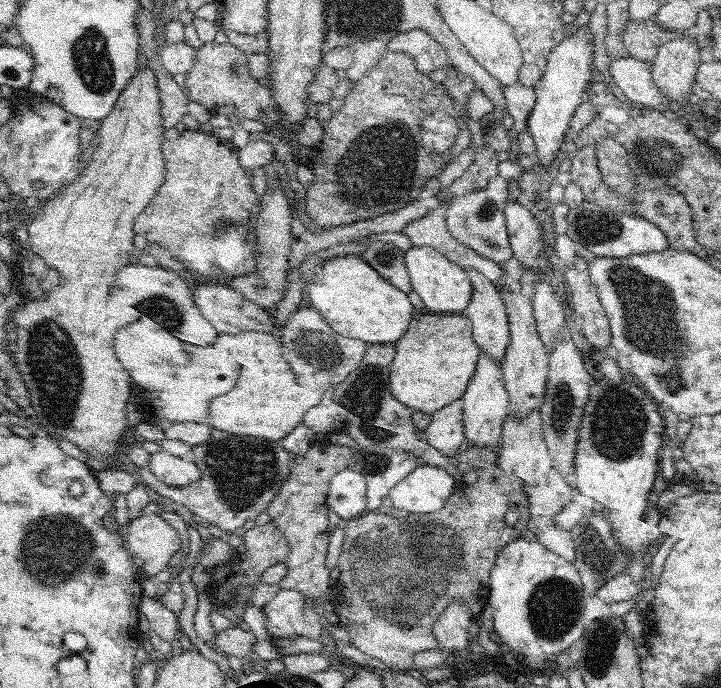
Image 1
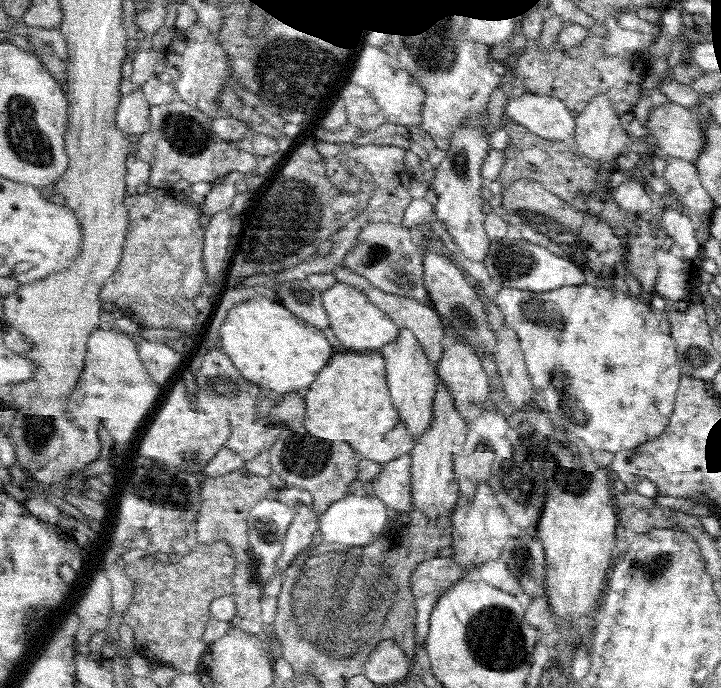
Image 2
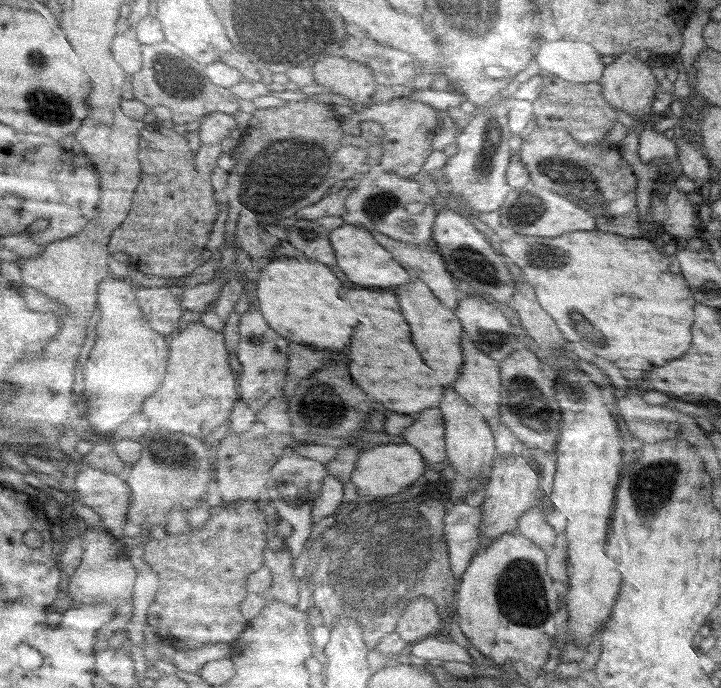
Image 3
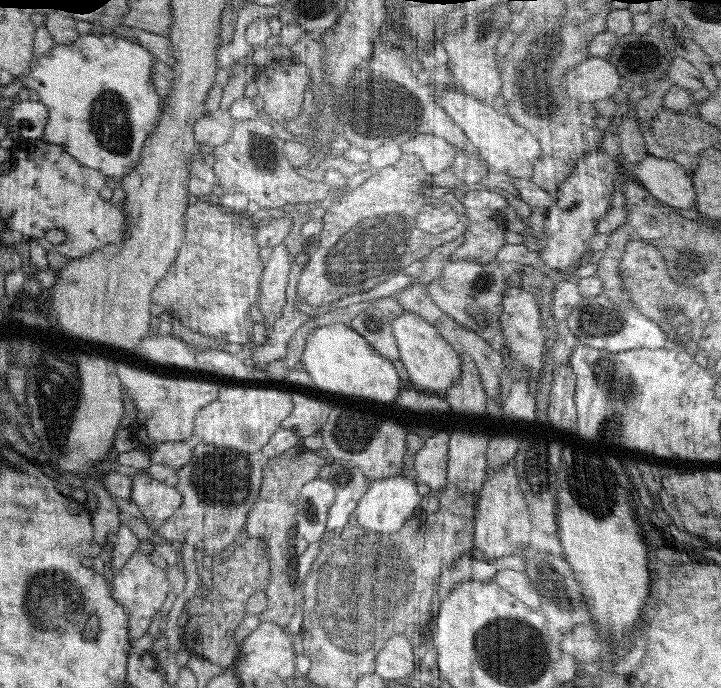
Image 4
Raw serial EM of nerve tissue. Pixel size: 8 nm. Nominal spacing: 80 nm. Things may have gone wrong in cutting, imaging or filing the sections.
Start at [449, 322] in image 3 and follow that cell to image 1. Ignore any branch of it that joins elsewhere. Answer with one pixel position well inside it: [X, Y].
[488, 310]

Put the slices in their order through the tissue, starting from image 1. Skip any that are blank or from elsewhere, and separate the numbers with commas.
1, 4, 2, 3

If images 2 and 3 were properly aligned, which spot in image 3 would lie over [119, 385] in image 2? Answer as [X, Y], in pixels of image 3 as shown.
[126, 340]

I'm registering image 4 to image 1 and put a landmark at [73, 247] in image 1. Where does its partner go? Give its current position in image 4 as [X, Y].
[97, 317]

